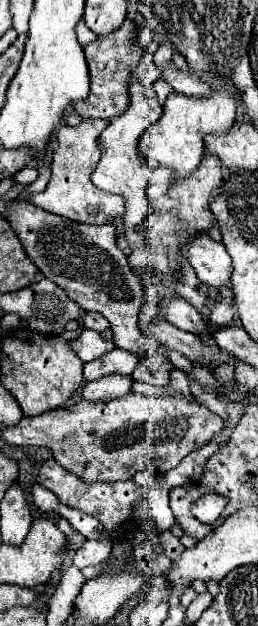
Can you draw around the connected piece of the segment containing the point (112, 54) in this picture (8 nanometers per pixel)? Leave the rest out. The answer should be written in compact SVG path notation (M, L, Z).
M126 19L124 27L120 31L114 31L112 35L100 35L94 43L84 47L88 69L90 69L90 97L84 103L76 103L76 111L82 117L100 117L100 119L112 119L128 107L128 75L138 69L140 57L144 53L142 47L134 45L136 37L136 25Z

